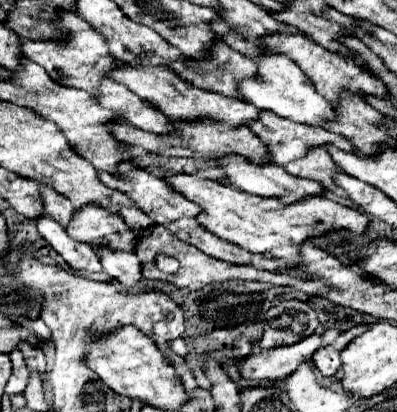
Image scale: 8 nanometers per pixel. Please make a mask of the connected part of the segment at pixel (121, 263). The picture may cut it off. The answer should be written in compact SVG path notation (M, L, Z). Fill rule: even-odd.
M98 246L94 248L94 252L98 254L104 272L110 278L120 280L126 290L132 288L142 278L140 260L136 258L134 252L114 252L112 248L106 248L106 246Z

